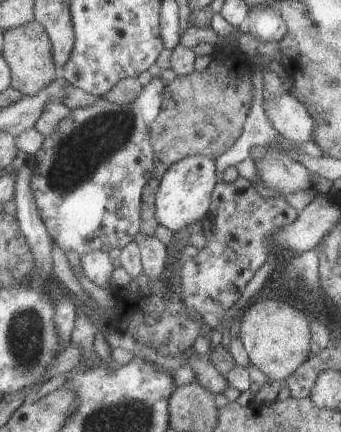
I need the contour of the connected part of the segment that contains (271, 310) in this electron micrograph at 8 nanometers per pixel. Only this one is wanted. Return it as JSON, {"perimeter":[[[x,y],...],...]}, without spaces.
{"perimeter":[[[286,298],[256,300],[240,313],[236,340],[246,350],[250,364],[262,371],[268,380],[283,380],[311,354],[308,347],[310,343],[308,317]]]}

